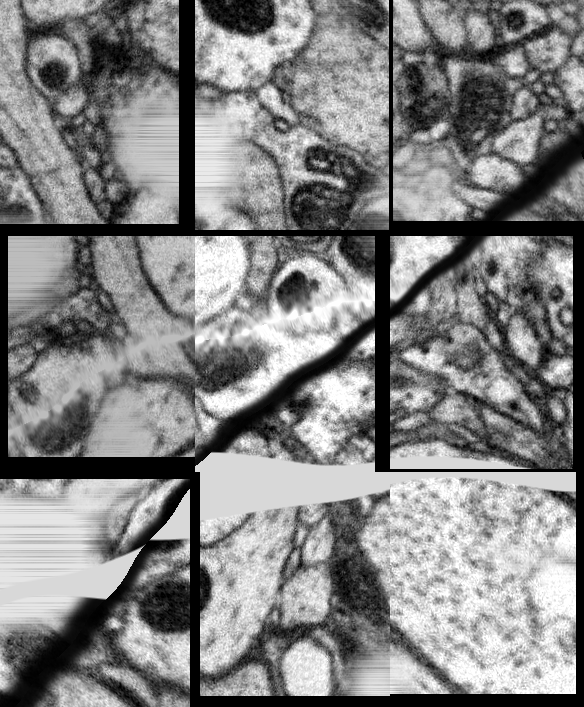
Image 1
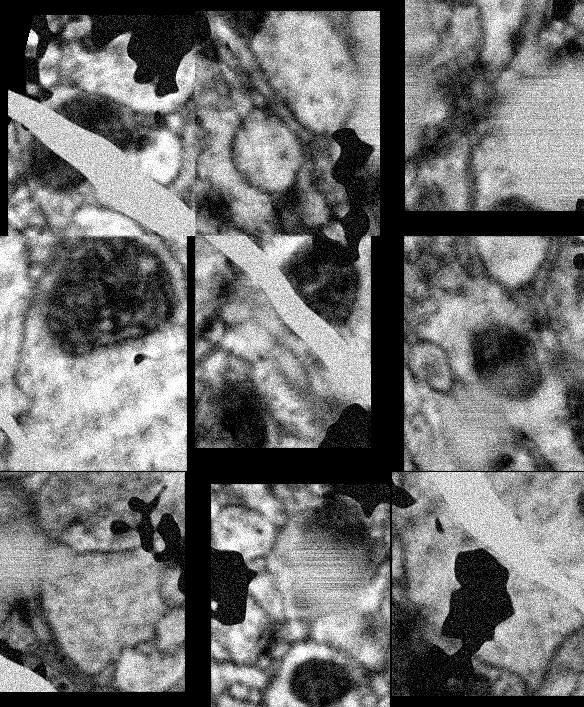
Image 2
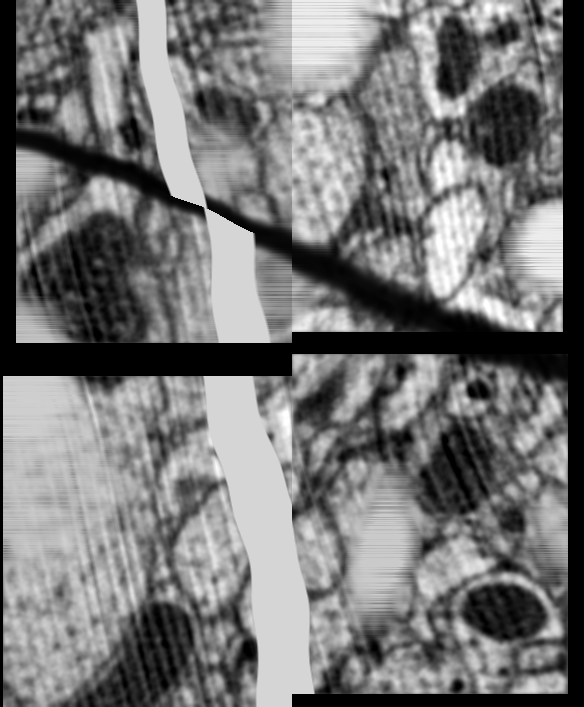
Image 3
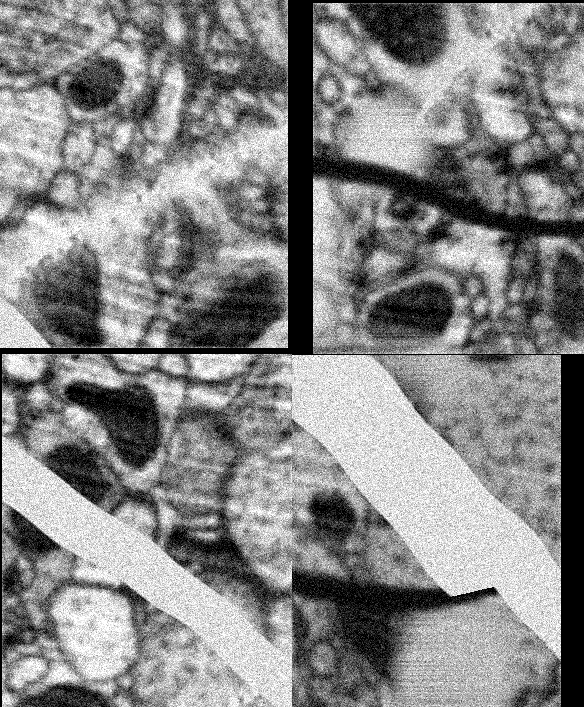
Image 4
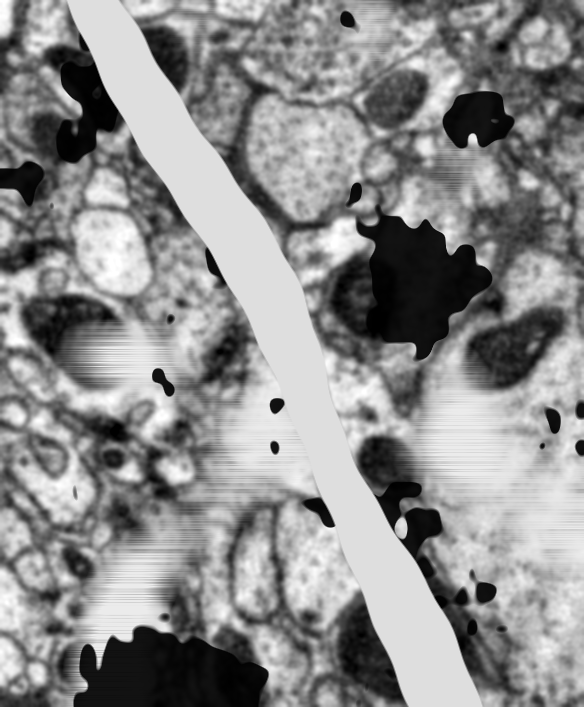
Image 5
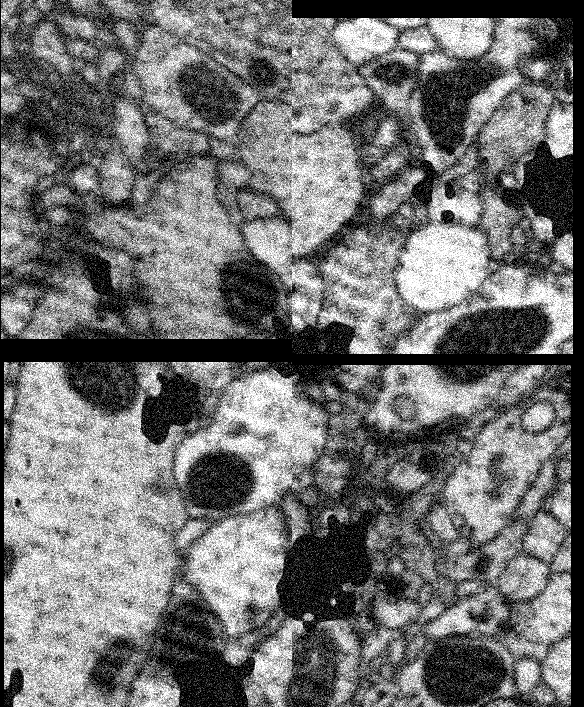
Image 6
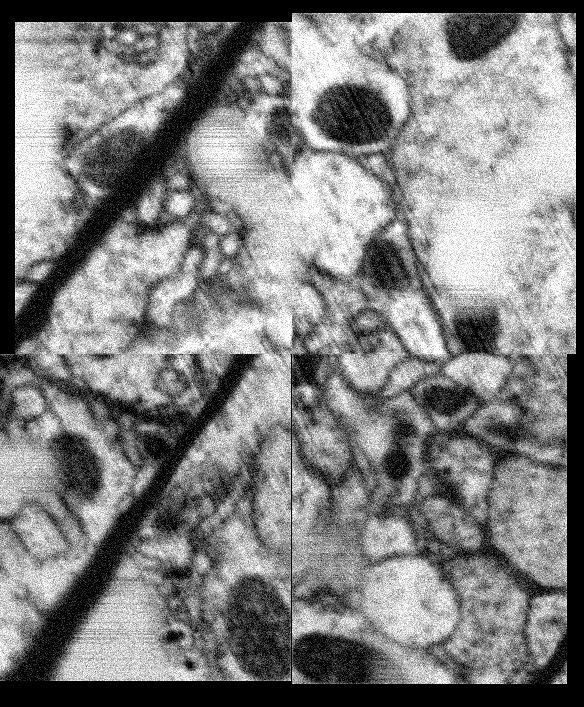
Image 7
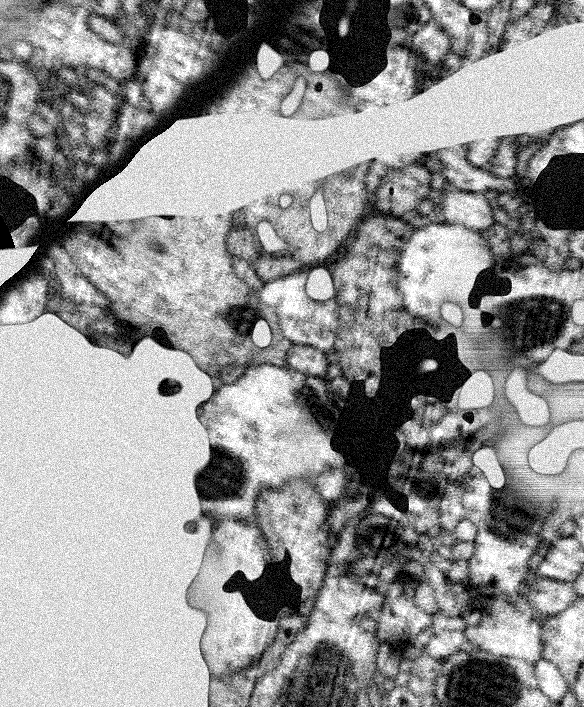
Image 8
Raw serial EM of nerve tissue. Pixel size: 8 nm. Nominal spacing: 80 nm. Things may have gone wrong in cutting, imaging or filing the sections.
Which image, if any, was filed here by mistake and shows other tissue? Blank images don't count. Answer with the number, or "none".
1

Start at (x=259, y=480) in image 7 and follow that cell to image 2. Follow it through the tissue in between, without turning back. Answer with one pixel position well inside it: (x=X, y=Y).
(x=268, y=154)

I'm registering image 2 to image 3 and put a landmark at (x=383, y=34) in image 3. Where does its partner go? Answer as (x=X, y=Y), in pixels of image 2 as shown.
(x=8, y=494)

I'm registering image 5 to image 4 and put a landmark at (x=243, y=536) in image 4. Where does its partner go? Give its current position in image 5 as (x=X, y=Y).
(x=266, y=170)

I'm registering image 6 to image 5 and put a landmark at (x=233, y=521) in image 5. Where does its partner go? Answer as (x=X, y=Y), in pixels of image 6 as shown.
(x=317, y=522)

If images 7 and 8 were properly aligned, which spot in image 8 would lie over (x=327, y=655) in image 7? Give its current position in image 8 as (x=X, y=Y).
(x=527, y=314)

